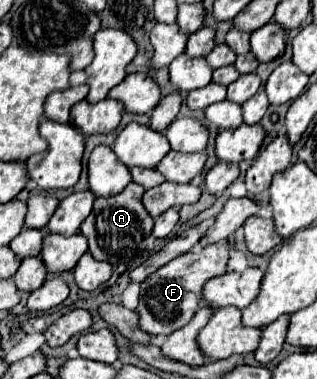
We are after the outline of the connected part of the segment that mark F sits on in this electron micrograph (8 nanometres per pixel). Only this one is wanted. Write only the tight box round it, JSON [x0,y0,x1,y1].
[135,240,235,334]

